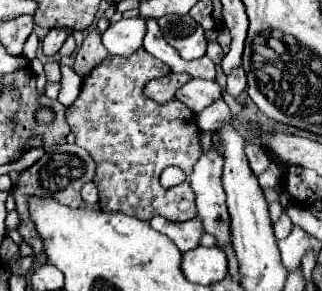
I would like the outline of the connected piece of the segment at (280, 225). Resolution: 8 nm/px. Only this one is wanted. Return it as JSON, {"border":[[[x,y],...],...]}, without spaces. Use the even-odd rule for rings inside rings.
{"border":[[[283,210],[283,214],[279,216],[279,220],[277,220],[277,222],[273,222],[273,232],[275,232],[275,238],[277,238],[277,240],[283,240],[283,238],[291,232],[291,228],[293,228],[293,224],[291,224],[289,216],[285,214],[285,210]]]}

